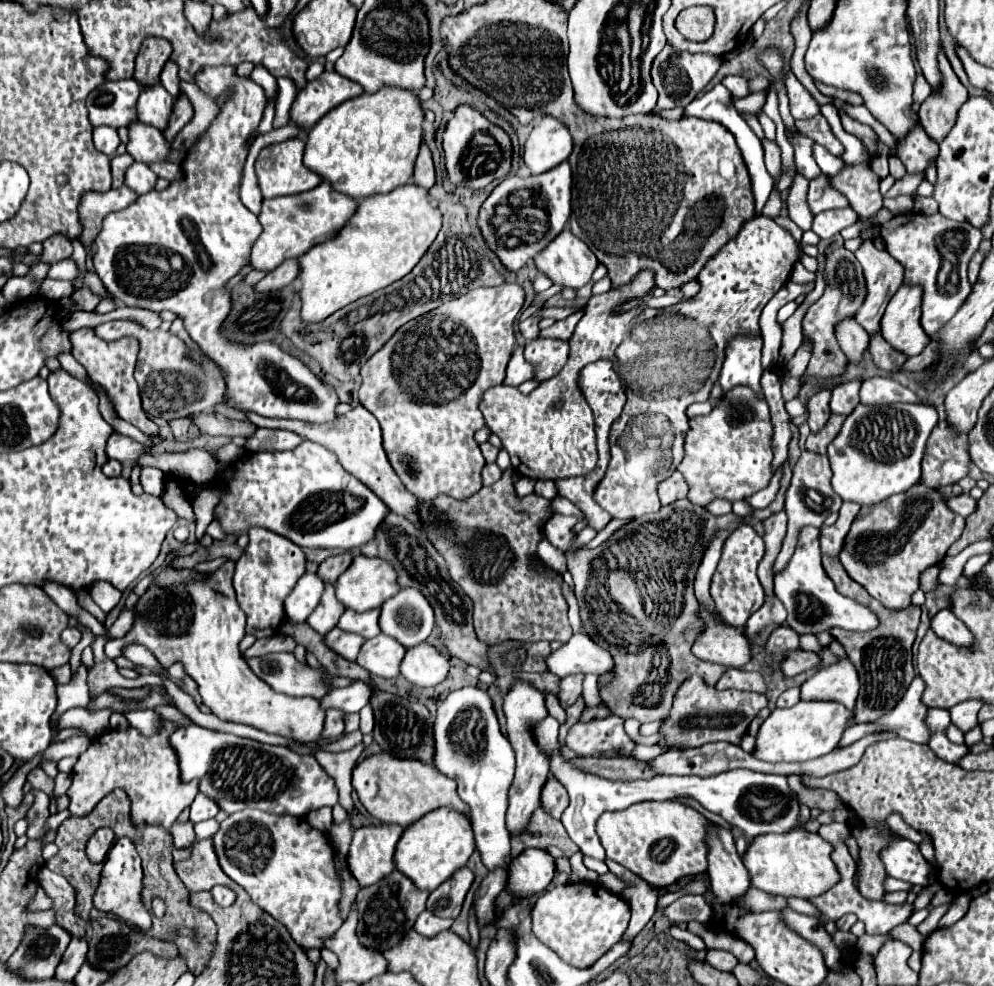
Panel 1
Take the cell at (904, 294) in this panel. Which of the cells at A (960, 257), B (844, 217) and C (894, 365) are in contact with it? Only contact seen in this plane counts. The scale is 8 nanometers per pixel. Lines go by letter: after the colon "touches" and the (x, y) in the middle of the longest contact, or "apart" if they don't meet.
A: touches (920, 307)
B: apart
C: touches (891, 346)

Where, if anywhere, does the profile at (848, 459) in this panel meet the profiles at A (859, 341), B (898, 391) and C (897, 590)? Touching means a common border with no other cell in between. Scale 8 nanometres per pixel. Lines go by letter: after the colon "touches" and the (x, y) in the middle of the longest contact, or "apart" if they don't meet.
A: apart
B: touches (888, 404)
C: touches (890, 496)

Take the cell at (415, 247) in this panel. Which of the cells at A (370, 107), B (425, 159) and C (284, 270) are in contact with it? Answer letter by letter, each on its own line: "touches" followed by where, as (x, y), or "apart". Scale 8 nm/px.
A: touches (384, 192)
B: touches (418, 185)
C: touches (298, 269)

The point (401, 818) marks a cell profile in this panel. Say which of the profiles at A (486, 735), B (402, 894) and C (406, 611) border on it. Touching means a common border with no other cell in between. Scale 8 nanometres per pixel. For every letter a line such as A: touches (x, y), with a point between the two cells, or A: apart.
A: touches (457, 788)
B: apart
C: apart

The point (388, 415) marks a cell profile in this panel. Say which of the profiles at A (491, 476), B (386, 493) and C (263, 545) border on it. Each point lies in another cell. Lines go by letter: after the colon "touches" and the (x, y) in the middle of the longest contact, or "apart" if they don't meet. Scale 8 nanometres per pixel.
A: touches (480, 474)
B: touches (386, 453)
C: apart

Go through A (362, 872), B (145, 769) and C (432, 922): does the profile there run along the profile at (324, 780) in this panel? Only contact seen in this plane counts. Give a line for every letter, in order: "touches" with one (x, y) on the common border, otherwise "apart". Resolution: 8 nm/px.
A: apart
B: touches (178, 765)
C: apart

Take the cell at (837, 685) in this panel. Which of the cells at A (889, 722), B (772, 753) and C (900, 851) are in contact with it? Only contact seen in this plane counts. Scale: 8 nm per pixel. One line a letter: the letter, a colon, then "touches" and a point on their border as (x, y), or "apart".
A: apart
B: touches (829, 701)
C: apart

